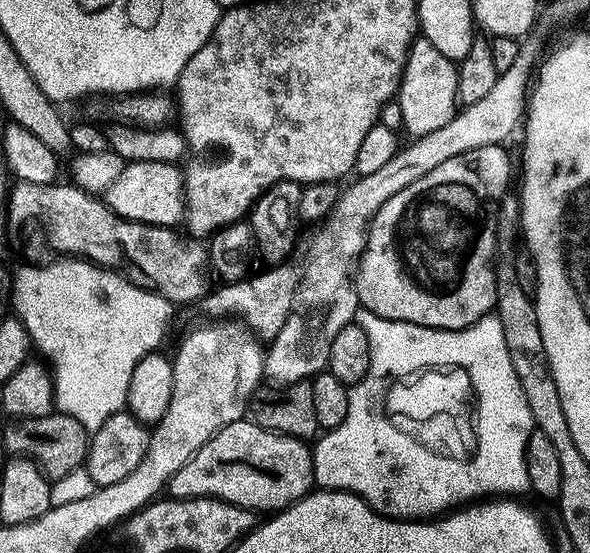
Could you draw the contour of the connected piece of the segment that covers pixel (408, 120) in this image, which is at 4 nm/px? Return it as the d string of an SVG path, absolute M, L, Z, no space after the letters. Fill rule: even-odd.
M423 39L417 40L412 46L412 52L408 54L408 61L404 64L404 75L400 78L400 91L398 94L398 104L402 111L404 120L403 128L408 131L409 138L419 139L426 135L434 135L434 131L442 131L446 123L455 119L458 112L458 75L460 74L457 62L446 59L438 47L434 47Z

